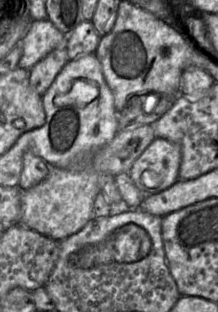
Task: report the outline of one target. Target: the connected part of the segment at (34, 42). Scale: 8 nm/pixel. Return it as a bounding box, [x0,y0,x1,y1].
[18,19,66,70]

